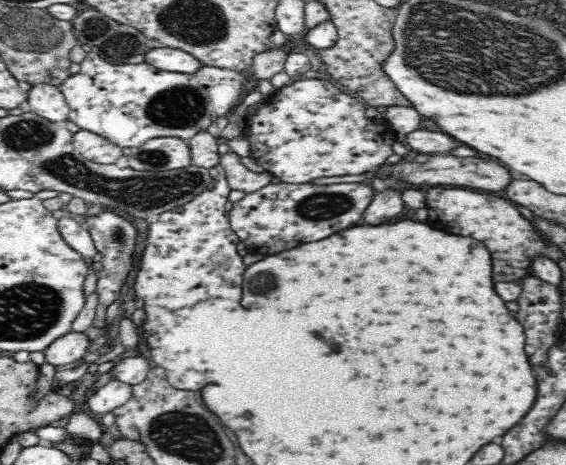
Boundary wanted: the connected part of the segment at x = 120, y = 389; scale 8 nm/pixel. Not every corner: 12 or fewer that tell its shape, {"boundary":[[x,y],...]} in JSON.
{"boundary":[[109,381],[87,405],[95,417],[121,407],[132,394],[132,385]]}

